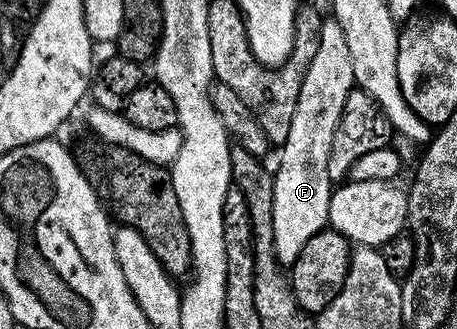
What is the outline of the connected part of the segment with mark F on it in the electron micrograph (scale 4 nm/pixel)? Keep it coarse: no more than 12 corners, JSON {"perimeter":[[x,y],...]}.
{"perimeter":[[323,18],[272,171],[274,248],[294,264],[327,226],[332,137],[355,87]]}

